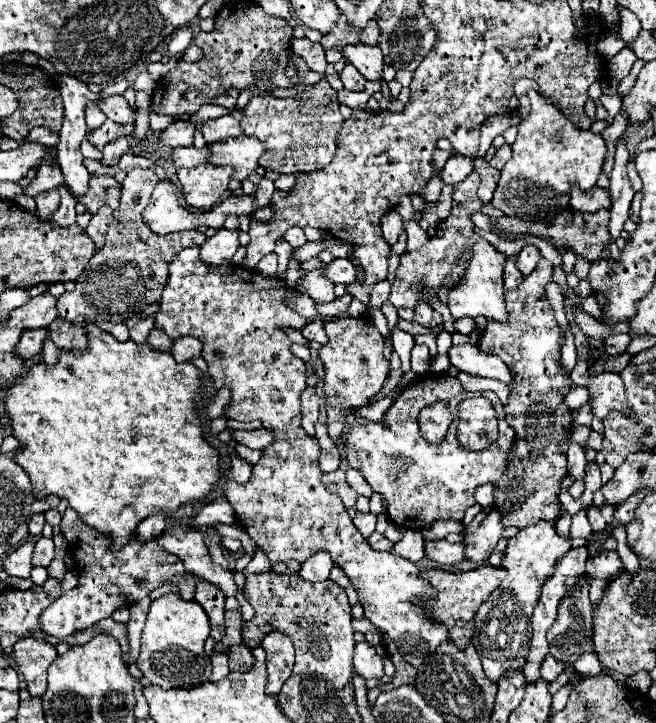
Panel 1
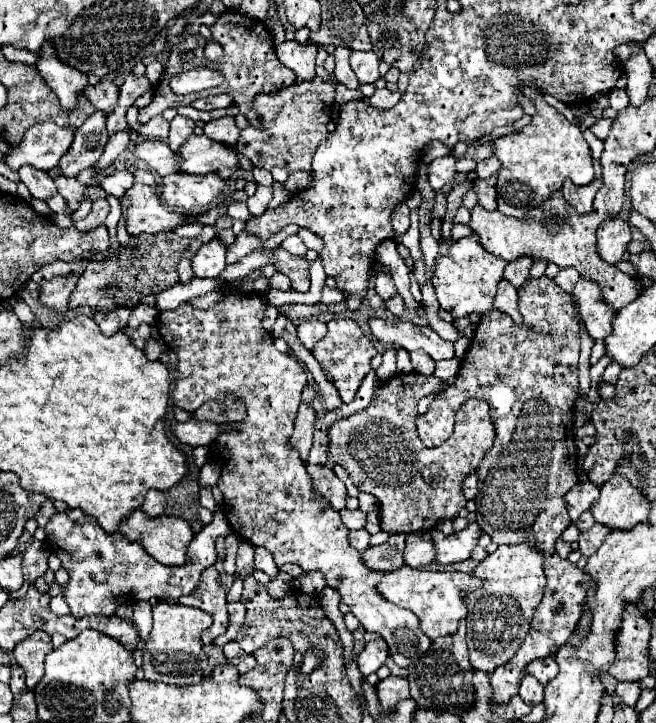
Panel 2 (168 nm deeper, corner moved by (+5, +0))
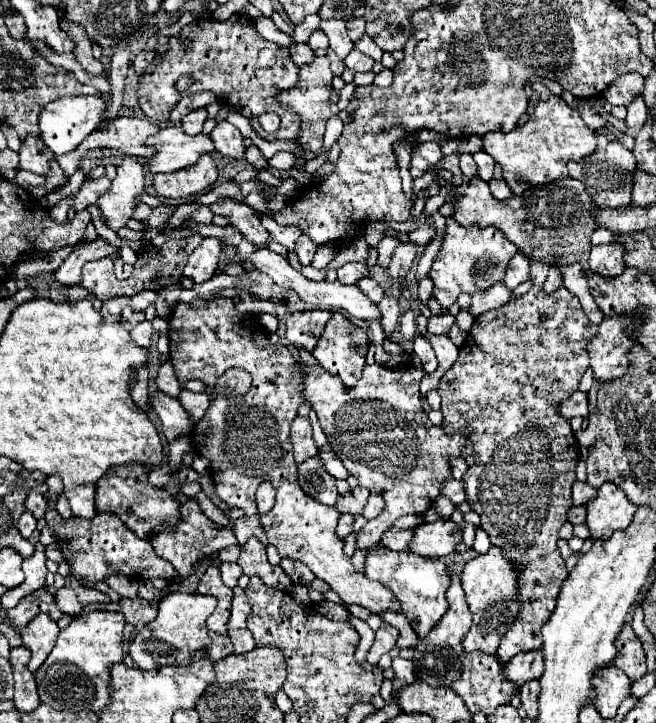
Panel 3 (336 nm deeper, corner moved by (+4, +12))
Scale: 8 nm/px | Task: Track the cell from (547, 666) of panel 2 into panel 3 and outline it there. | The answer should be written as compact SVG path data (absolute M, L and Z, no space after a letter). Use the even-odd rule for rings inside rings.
M541 650L519 652L517 656L513 656L513 660L509 660L509 664L503 664L503 668L505 668L505 676L509 676L509 680L513 680L513 684L523 686L525 682L541 676L543 654L541 654Z

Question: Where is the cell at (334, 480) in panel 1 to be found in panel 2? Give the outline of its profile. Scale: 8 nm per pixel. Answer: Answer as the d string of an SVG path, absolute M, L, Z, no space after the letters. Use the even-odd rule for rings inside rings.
M308 464L308 474L314 482L314 490L324 494L334 510L346 508L346 486L336 478L330 466L312 466Z

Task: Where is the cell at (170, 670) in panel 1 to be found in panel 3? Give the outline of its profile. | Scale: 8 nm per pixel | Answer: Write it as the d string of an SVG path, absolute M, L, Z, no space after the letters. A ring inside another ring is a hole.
M167 594L159 602L159 614L153 622L149 622L129 646L129 654L135 664L143 670L155 666L187 666L191 664L191 656L197 650L205 650L211 644L209 630L205 626L207 618L217 608L217 600L213 596L203 594Z

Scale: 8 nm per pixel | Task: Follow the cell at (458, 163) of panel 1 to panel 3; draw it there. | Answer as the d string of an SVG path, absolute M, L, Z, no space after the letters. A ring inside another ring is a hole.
M421 142L411 152L411 172L413 172L413 178L417 178L423 172L427 172L441 158L443 158L443 154L441 154L441 148L439 148L437 142Z

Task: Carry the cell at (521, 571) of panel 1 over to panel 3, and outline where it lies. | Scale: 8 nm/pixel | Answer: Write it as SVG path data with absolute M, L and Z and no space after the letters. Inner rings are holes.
M491 546L491 550L487 554L477 556L465 564L465 568L461 572L461 582L463 582L469 610L473 614L471 630L465 634L465 640L461 640L461 646L465 652L481 650L485 654L495 654L505 628L519 614L517 570L513 568L513 564L507 558L503 558L501 548Z

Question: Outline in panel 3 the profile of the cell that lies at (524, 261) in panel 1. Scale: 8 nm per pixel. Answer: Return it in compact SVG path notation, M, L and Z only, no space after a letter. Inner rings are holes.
M515 254L511 258L511 262L509 262L509 268L507 268L503 284L509 290L515 290L519 284L523 284L527 280L529 280L529 258L521 256L521 254Z

